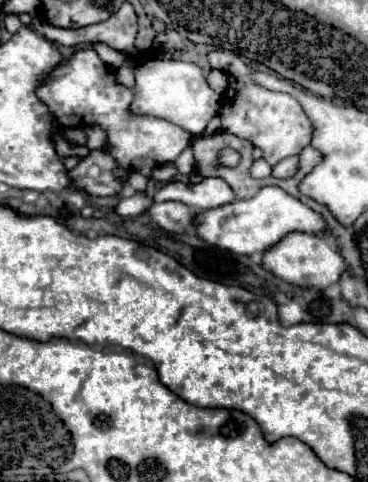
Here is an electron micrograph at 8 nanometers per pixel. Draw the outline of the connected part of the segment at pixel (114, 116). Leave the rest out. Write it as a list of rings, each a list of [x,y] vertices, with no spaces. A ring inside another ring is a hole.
[[[95,50],[75,52],[69,62],[63,62],[61,66],[57,66],[55,68],[55,74],[53,76],[47,76],[43,80],[43,84],[39,86],[37,94],[51,108],[51,112],[55,114],[55,118],[59,118],[59,124],[61,126],[75,126],[75,128],[79,128],[81,126],[81,120],[83,120],[83,126],[97,124],[101,130],[105,130],[105,134],[107,134],[107,146],[111,148],[111,156],[121,166],[127,166],[127,170],[137,170],[137,172],[141,172],[145,176],[151,176],[151,172],[157,166],[163,166],[167,162],[173,162],[189,146],[189,140],[191,140],[191,134],[189,132],[185,132],[183,128],[179,128],[179,126],[175,126],[175,124],[171,124],[171,122],[167,122],[163,118],[135,116],[129,110],[129,106],[133,102],[133,90],[121,86],[115,80],[115,72],[109,66],[103,66],[103,62],[101,62],[101,58],[97,56]]]

